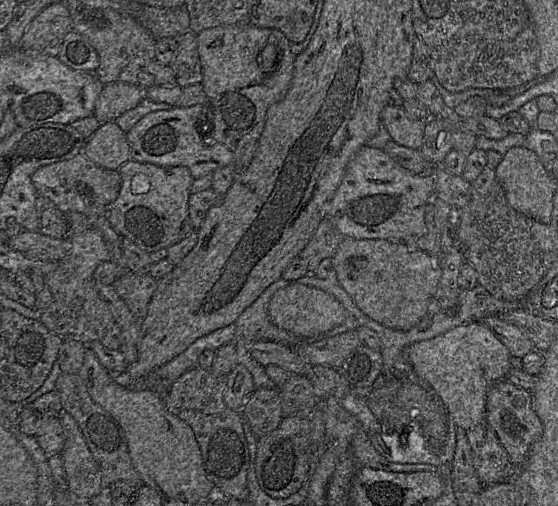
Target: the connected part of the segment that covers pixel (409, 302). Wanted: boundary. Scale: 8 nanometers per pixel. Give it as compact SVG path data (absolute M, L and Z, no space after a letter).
M344 237L332 263L340 285L359 309L395 330L409 330L421 321L441 276L440 263L430 254L383 239Z

